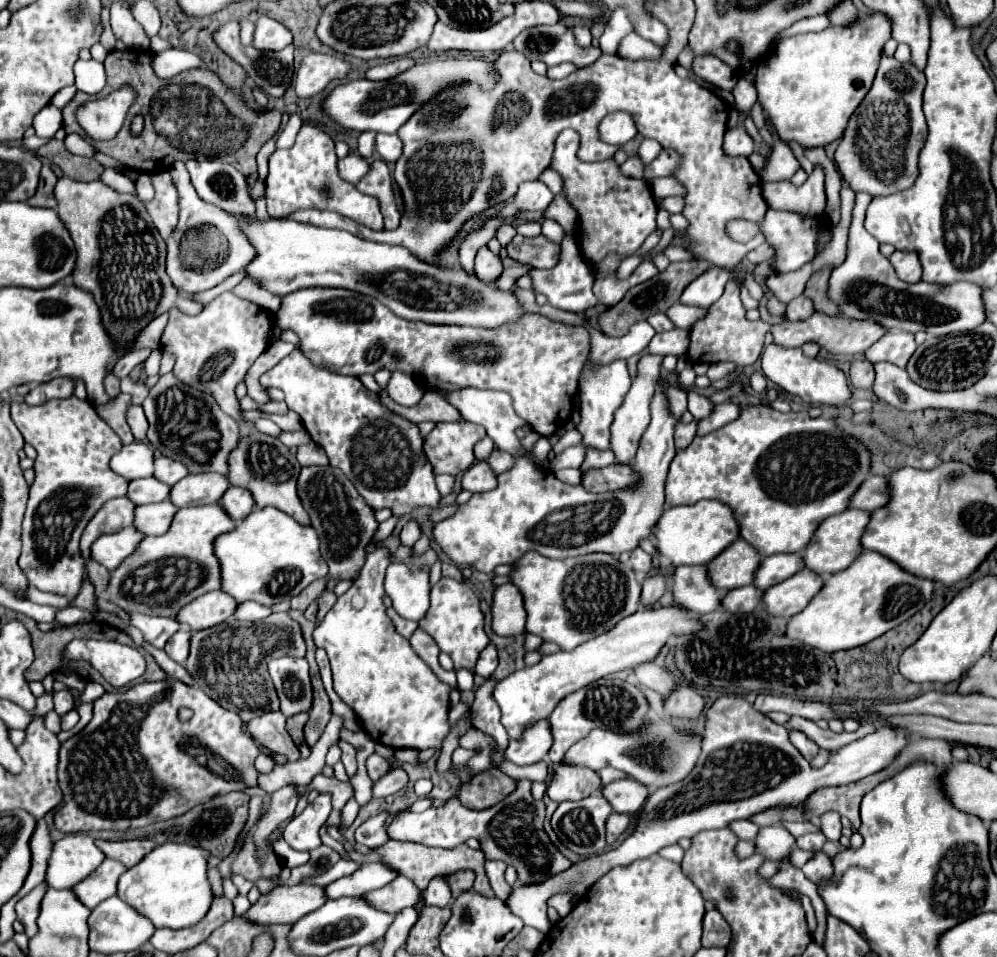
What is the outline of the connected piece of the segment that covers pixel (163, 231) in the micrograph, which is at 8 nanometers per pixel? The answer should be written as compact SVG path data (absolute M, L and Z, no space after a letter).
M158 171L151 175L151 179L155 187L155 196L152 203L146 203L146 207L160 235L168 239L178 223L178 191L172 183L170 171Z

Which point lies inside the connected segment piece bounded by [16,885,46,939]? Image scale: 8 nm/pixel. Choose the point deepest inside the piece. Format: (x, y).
(27, 908)

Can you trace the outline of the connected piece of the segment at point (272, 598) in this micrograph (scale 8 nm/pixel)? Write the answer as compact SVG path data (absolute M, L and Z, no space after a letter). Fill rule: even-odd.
M274 507L254 509L246 519L242 519L238 523L238 527L234 531L220 535L220 539L216 539L216 557L220 559L222 575L224 575L222 591L228 591L240 603L258 601L258 603L270 607L284 599L292 599L306 585L328 575L328 565L324 563L324 557L320 555L320 539L318 539L316 529L296 523L290 515L286 515Z

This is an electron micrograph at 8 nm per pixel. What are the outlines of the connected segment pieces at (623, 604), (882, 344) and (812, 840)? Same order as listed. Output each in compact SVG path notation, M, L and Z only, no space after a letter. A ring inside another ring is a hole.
M528 553L516 563L516 571L510 577L524 599L528 613L526 631L544 641L558 643L562 651L572 651L580 643L610 631L620 619L640 609L642 587L634 571L622 567L614 555L592 553L578 559L544 559L542 555Z
M898 331L898 333L886 333L882 339L878 339L868 351L864 351L864 357L870 363L888 361L898 367L906 367L914 351L916 351L914 335Z
M816 831L816 833L806 833L806 835L802 835L802 837L796 839L796 847L798 847L798 849L804 849L804 851L816 853L816 851L822 849L824 841L826 841L826 837L824 837L820 831Z

